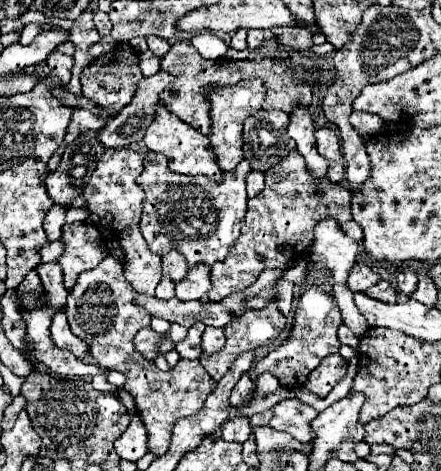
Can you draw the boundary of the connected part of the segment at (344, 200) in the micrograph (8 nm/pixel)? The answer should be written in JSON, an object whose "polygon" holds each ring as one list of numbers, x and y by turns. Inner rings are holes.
{"polygon":[[298,151,286,155,278,165,266,171,264,191,248,201,244,225,236,245,230,249,230,255,222,263,216,263,212,267,210,301,220,301,230,293,242,291,244,287,252,285,256,277,268,267,276,269,298,261,302,257,300,253,304,253,306,247,310,245,312,229,322,215,334,217,342,231,356,243,360,243,362,229,352,219,350,199,352,193,344,185,330,183,326,177,322,181,314,181,306,173,304,159,300,157]]}

